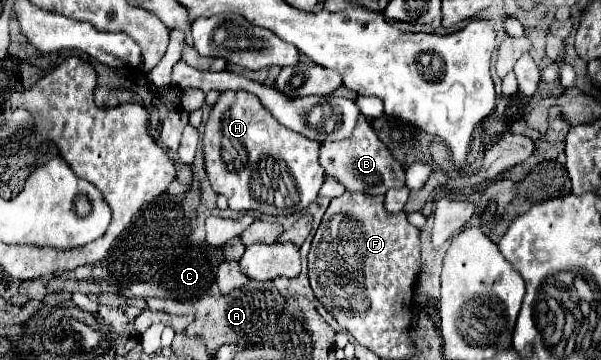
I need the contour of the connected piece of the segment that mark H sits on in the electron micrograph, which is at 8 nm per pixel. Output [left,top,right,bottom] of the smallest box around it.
[202,92,324,216]

